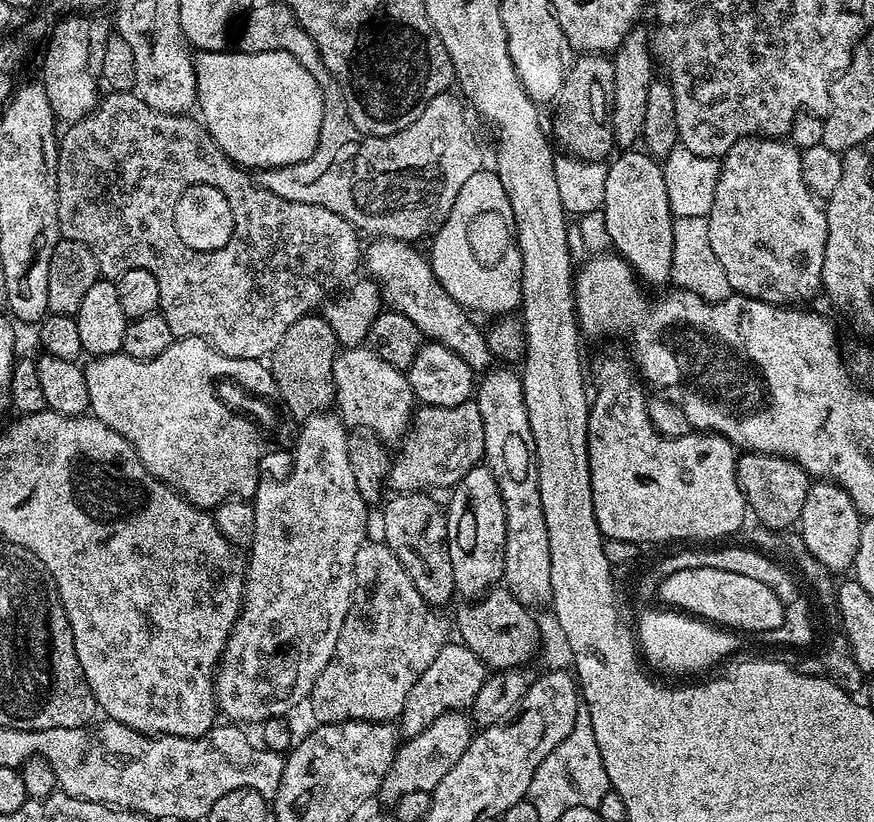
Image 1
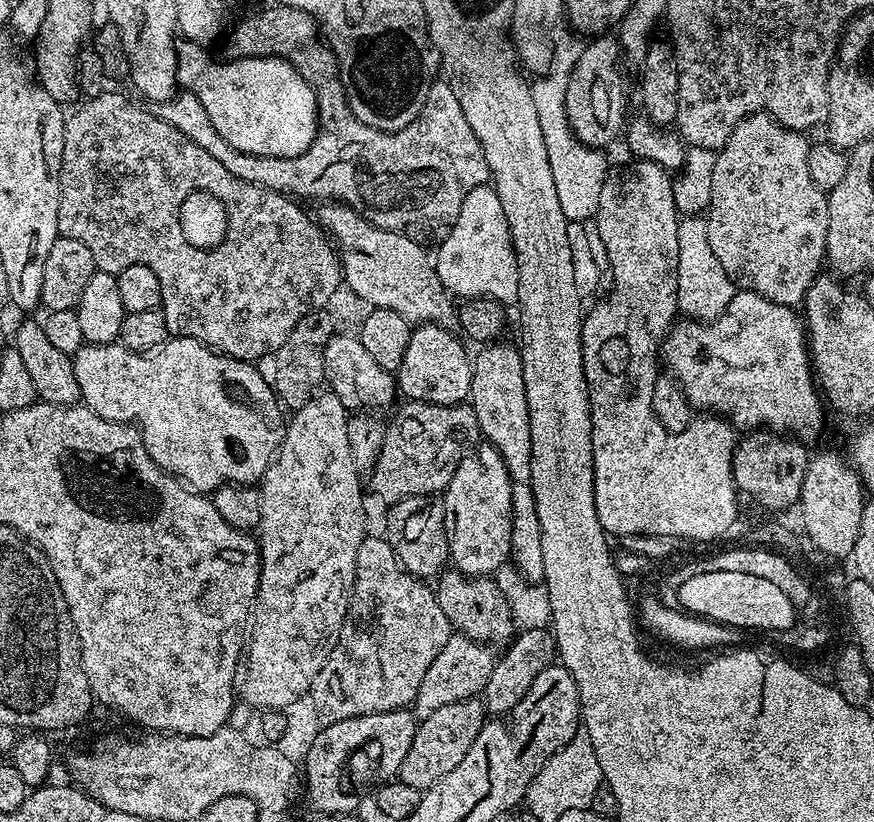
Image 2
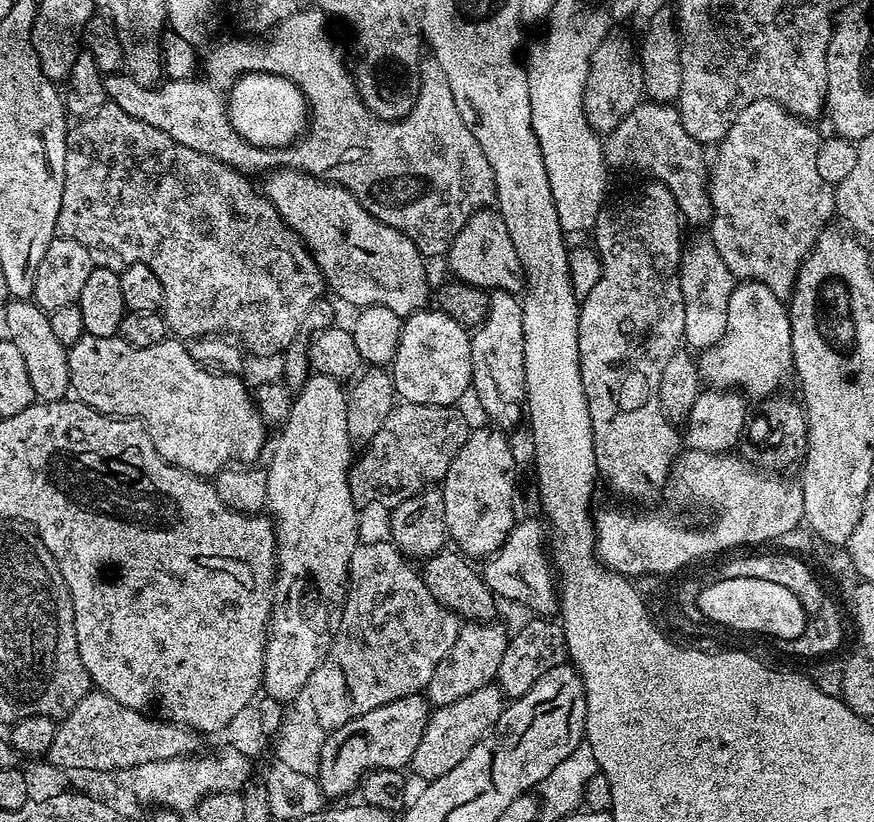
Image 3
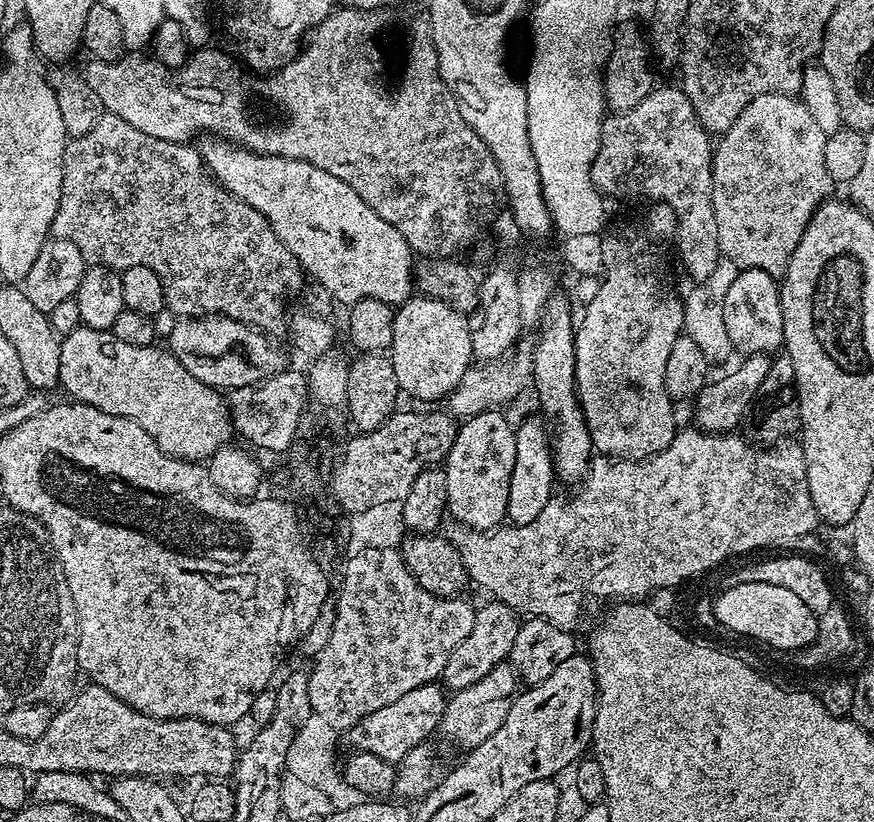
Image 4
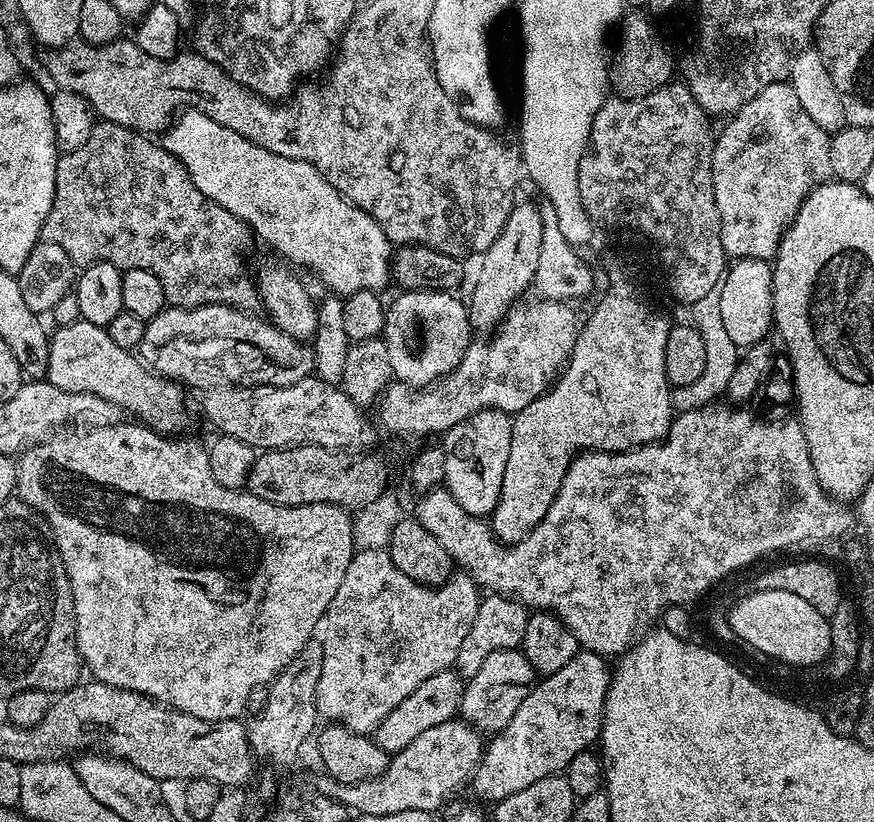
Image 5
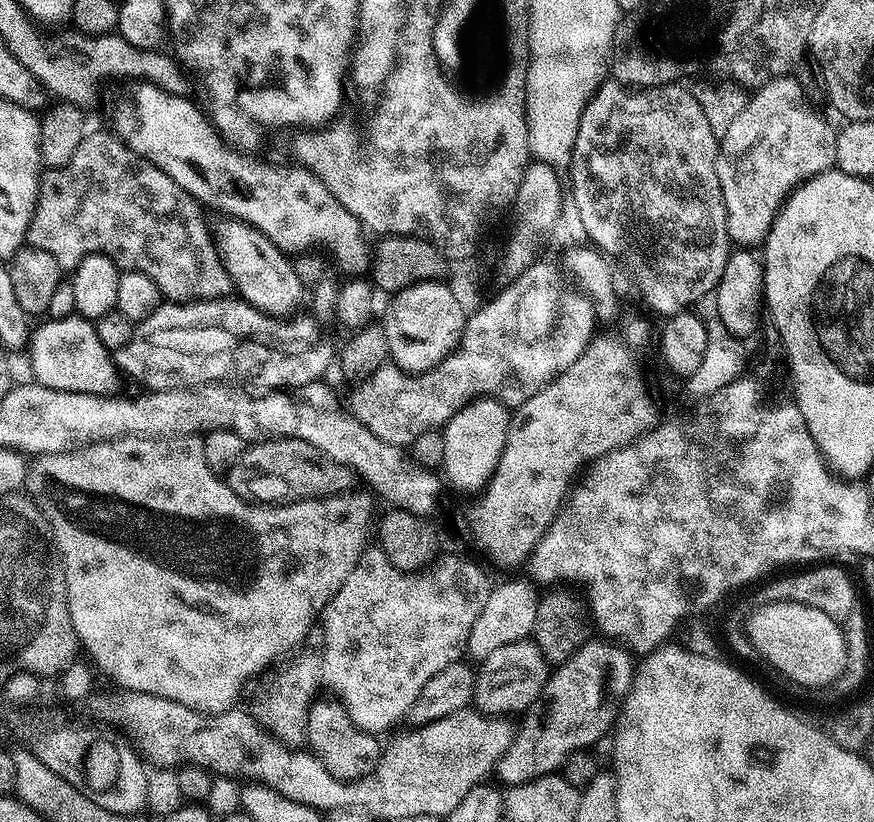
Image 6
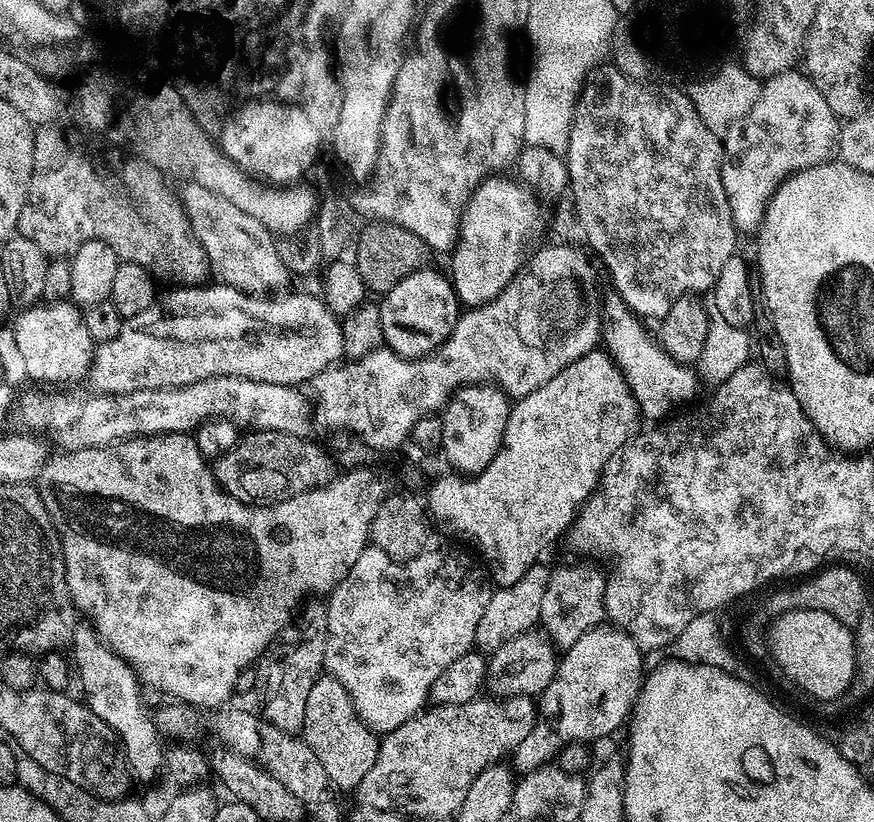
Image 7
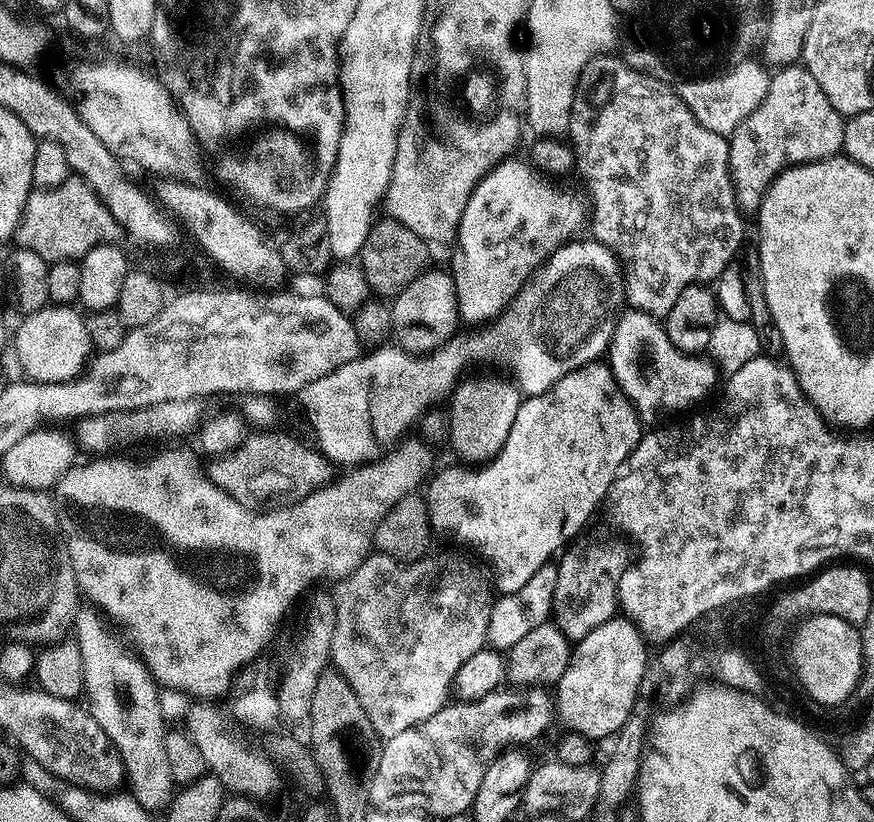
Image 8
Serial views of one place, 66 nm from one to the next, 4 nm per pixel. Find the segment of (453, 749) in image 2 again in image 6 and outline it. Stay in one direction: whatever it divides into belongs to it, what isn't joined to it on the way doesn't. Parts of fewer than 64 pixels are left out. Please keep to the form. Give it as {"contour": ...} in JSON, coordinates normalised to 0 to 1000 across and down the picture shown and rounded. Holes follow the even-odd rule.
{"contour":[[[605,776],[584,781],[584,786],[565,791],[565,796],[557,798],[548,809],[540,856],[554,871],[581,873],[585,866],[603,867],[621,844],[628,821],[628,805],[616,791],[612,779]]]}

